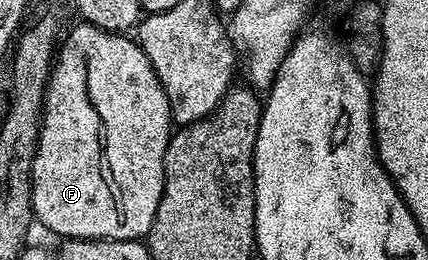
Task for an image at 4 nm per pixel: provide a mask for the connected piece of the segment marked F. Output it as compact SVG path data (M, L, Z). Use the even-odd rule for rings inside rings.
M80 24L69 35L64 35L63 41L60 43L59 49L55 54L53 69L49 76L49 88L45 91L45 108L41 120L41 135L37 141L37 151L35 152L35 164L33 165L33 212L38 223L42 222L47 229L53 234L62 234L65 240L141 240L146 237L151 228L151 224L155 220L155 212L159 208L159 200L163 196L163 184L165 183L165 173L163 172L163 160L167 152L167 144L171 137L171 131L174 129L175 123L173 114L169 111L169 101L167 100L167 92L163 92L163 84L159 80L159 76L155 72L155 68L151 64L151 60L147 60L147 56L143 52L143 48L136 41L133 42L121 32L110 32L108 30L100 30L98 26L90 26L88 24Z

